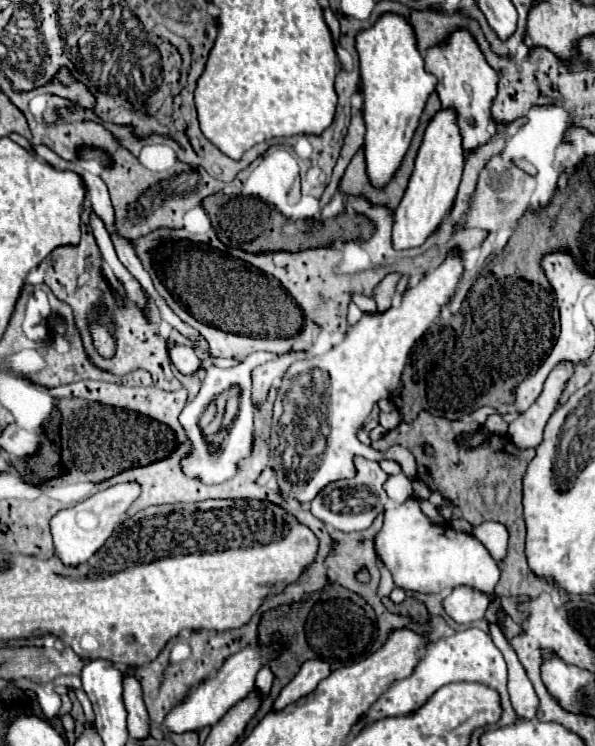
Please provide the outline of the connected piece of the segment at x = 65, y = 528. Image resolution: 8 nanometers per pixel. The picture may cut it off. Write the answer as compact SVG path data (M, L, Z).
M122 482L114 484L106 490L100 490L92 494L90 498L74 504L72 508L60 510L56 516L50 520L52 528L52 538L54 538L54 548L56 554L62 558L64 564L80 564L86 562L114 532L114 528L124 520L130 504L140 496L142 488L138 482Z

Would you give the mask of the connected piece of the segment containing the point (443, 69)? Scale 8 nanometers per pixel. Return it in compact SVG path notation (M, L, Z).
M466 28L452 30L442 42L430 46L424 54L428 72L436 74L438 84L436 92L442 100L442 106L452 106L458 114L462 146L464 150L476 148L490 140L488 118L490 118L490 102L496 96L496 78L498 74L486 62L476 38Z

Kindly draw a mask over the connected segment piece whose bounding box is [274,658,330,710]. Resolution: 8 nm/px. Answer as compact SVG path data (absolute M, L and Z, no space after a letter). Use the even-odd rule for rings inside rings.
M314 658L302 664L300 672L282 688L280 696L274 702L274 710L280 710L292 702L296 702L302 696L308 696L316 684L324 678L328 678L330 674L330 662L322 660L322 658Z

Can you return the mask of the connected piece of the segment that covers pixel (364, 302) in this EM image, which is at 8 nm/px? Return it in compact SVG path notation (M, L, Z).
M358 292L352 294L352 302L356 302L362 312L374 312L374 308L376 308L376 300L372 296L364 296Z

